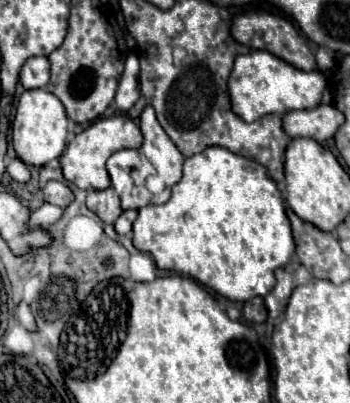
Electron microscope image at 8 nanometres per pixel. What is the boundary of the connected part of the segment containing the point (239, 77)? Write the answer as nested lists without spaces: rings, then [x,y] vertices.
[[[250,51],[238,55],[228,77],[228,97],[232,111],[244,121],[256,121],[264,115],[284,115],[296,109],[314,109],[320,103],[326,79],[320,71],[298,71],[268,51]]]

